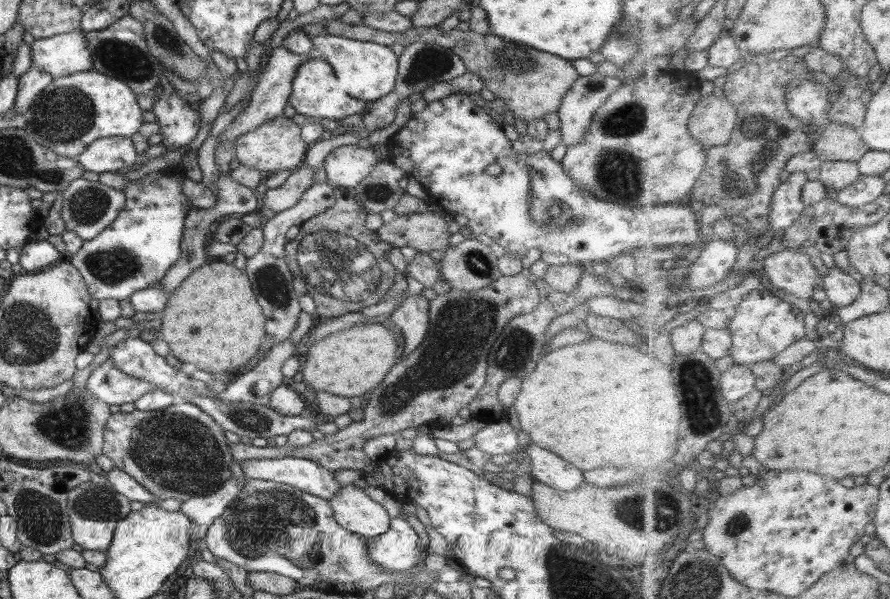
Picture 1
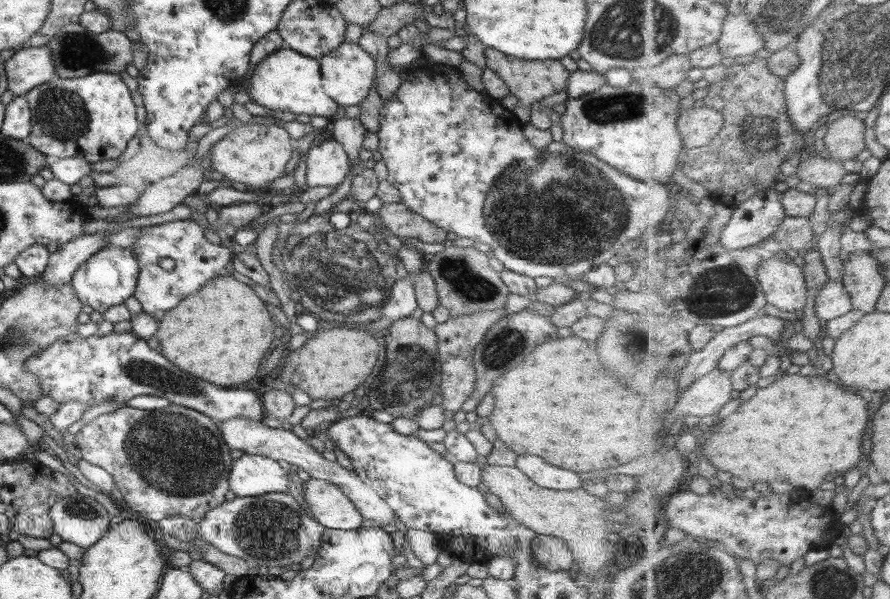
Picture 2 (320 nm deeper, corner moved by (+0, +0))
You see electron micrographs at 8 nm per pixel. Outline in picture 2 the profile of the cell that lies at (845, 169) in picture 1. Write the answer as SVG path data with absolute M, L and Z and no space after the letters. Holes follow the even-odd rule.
M813 154L805 155L798 166L798 178L801 181L807 181L825 191L837 188L846 173L842 161Z

